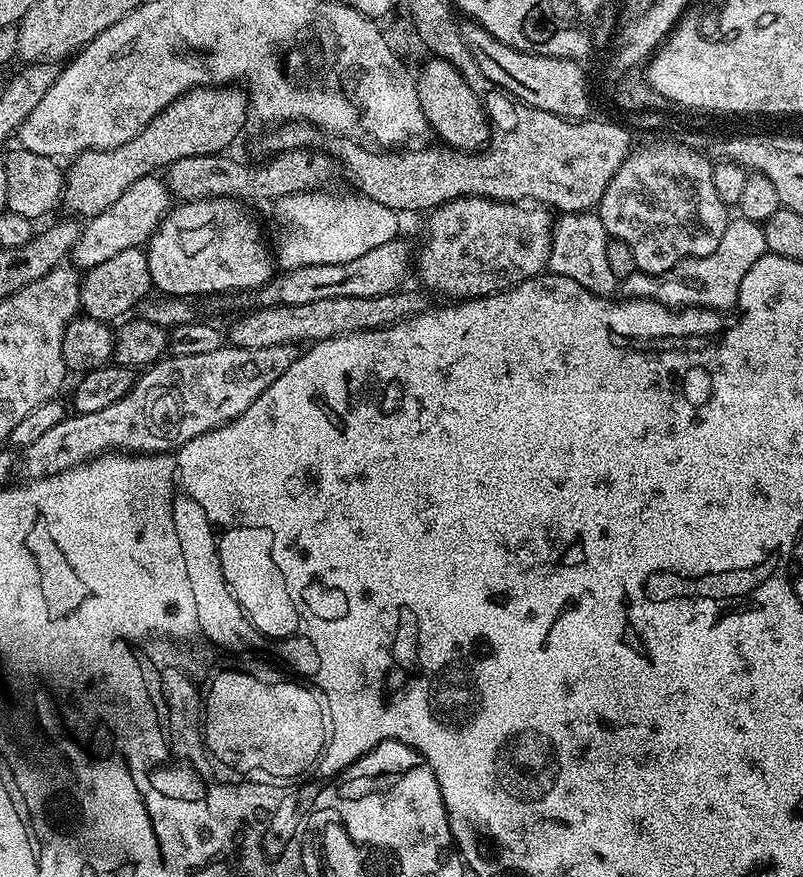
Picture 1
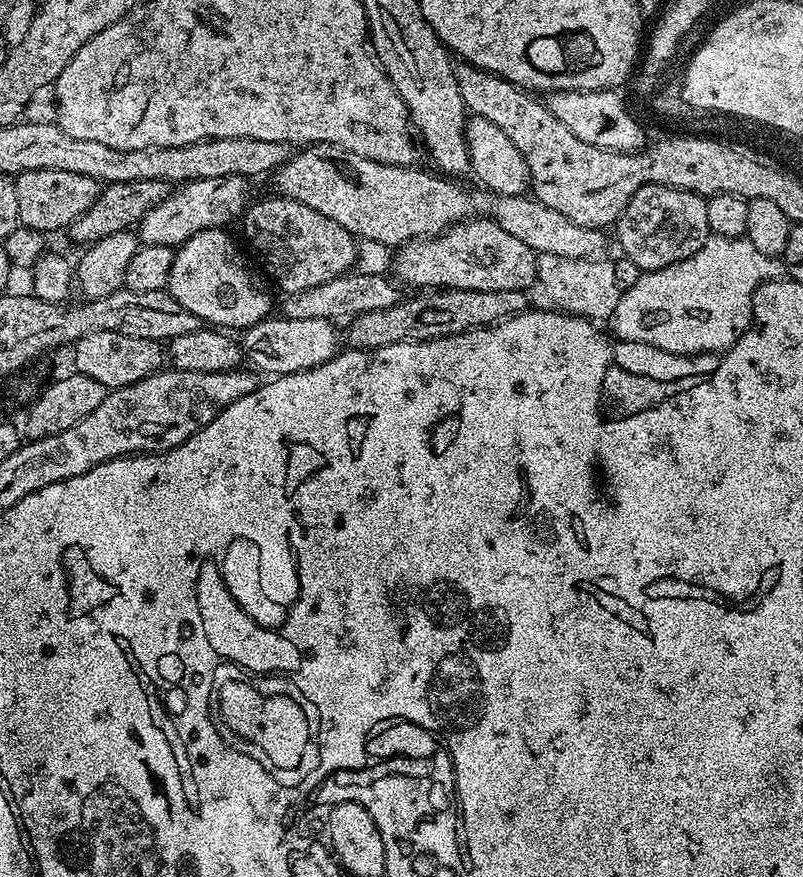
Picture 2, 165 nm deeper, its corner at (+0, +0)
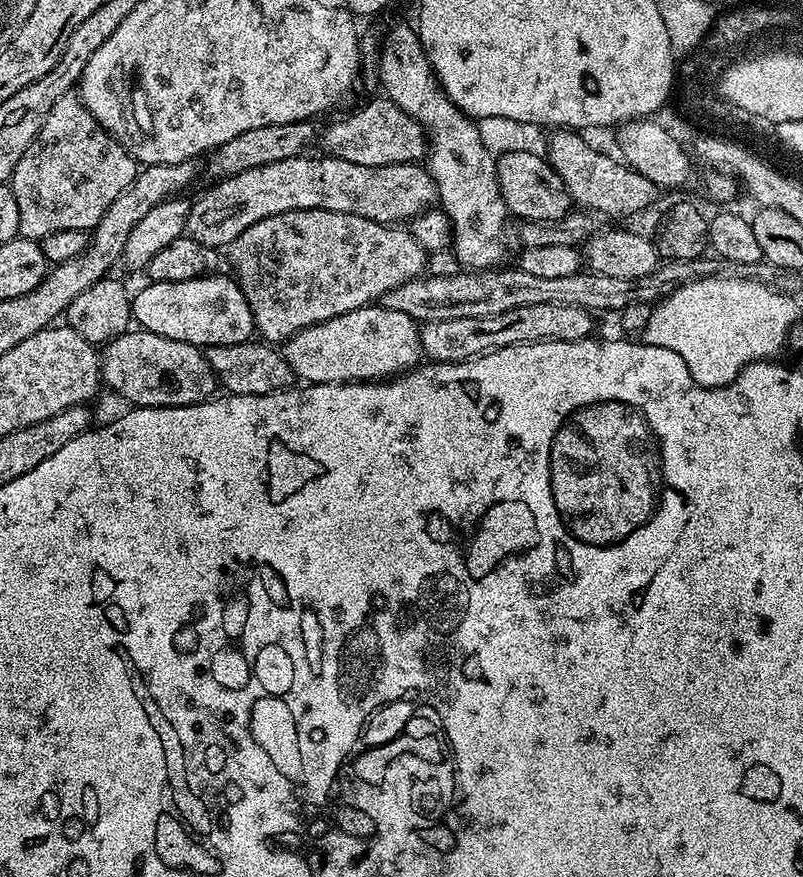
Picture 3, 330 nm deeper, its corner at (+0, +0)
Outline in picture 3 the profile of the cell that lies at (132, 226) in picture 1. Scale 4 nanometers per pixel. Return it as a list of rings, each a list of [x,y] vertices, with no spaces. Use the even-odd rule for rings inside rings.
[[[331,154],[312,155],[286,158],[286,162],[270,162],[270,166],[254,166],[254,170],[242,170],[242,174],[234,174],[225,180],[215,181],[209,192],[204,192],[197,200],[191,201],[187,235],[193,240],[202,242],[202,246],[224,250],[234,242],[234,238],[238,238],[238,234],[242,234],[242,230],[254,226],[254,222],[262,222],[262,218],[270,218],[274,214],[286,214],[290,210],[315,208],[334,210],[346,214],[358,214],[379,224],[396,226],[401,222],[412,221],[418,214],[428,211],[437,203],[436,183],[423,163],[358,166],[354,162],[346,162]]]

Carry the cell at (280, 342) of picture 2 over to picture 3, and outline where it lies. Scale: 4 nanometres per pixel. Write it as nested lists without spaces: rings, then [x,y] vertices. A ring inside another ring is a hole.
[[[369,306],[298,330],[283,341],[282,351],[293,377],[310,384],[351,384],[401,375],[419,365],[420,324],[402,310]]]

